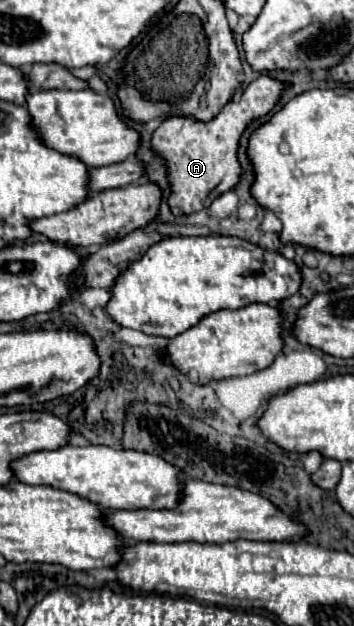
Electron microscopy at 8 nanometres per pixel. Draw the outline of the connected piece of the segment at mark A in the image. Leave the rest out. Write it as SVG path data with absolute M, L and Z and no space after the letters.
M260 75L246 87L238 103L230 101L212 121L202 123L192 117L170 117L152 133L150 147L166 161L166 177L170 183L168 205L174 215L204 211L216 197L230 191L238 183L242 175L242 167L236 159L238 139L252 119L266 115L276 105L282 89L284 85L280 81Z

